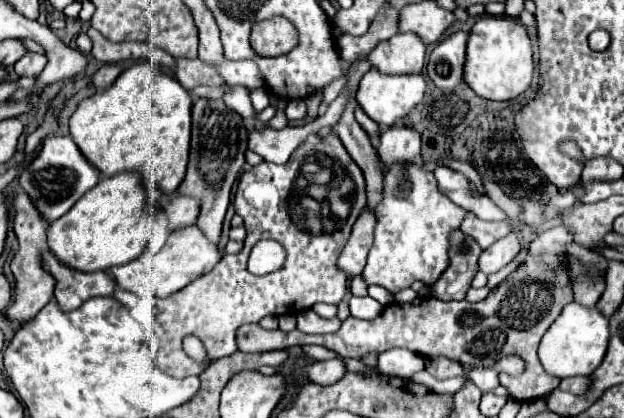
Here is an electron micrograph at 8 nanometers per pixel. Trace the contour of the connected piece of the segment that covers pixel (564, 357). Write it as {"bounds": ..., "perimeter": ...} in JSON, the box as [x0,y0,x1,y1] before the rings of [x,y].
{"bounds":[538,301,608,379],"perimeter":[[[572,301],[542,337],[538,355],[546,373],[554,377],[566,379],[574,375],[590,375],[606,355],[608,335],[608,319],[596,307],[582,307]]]}

